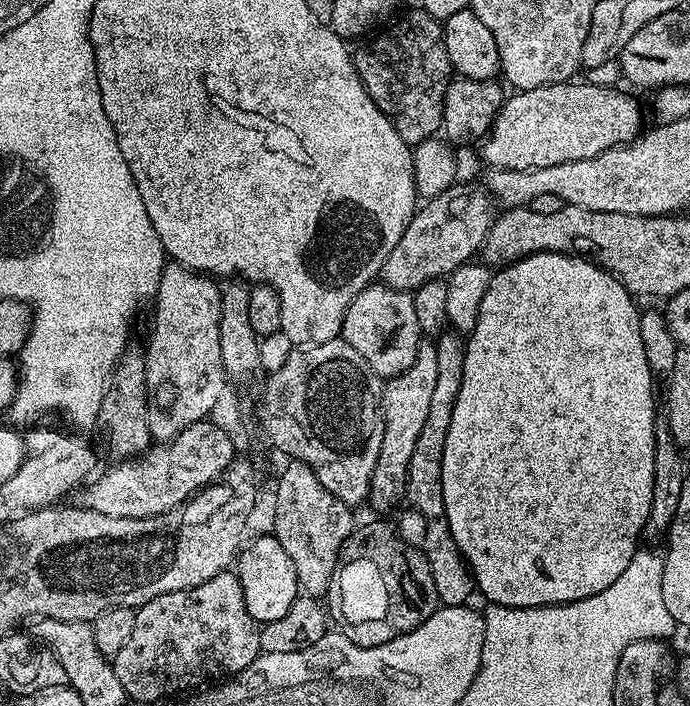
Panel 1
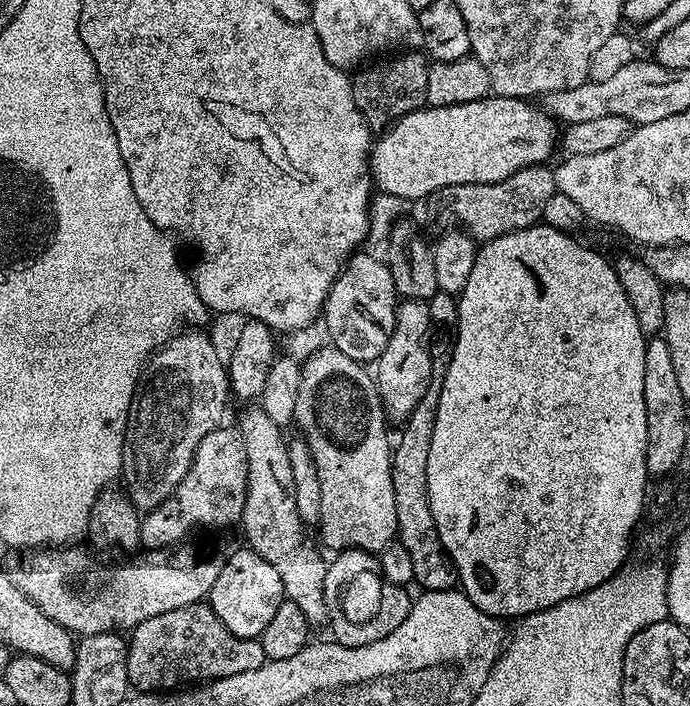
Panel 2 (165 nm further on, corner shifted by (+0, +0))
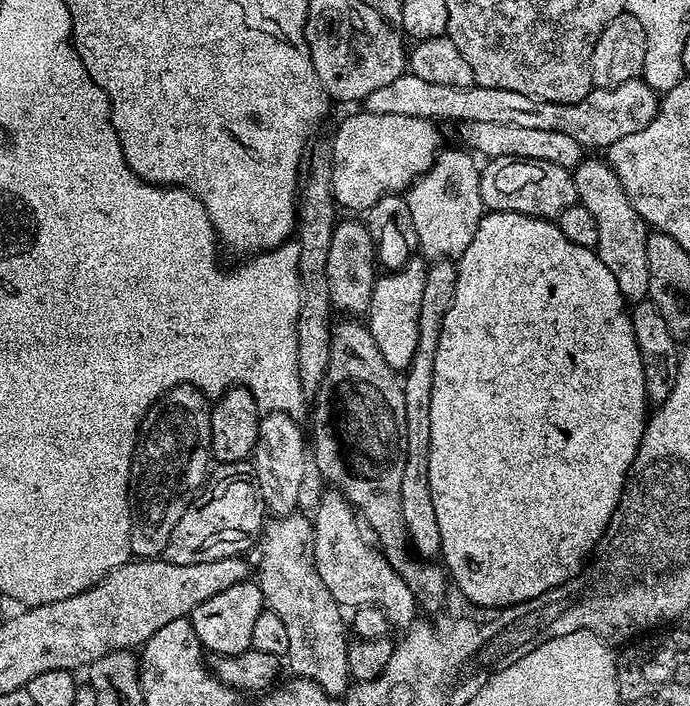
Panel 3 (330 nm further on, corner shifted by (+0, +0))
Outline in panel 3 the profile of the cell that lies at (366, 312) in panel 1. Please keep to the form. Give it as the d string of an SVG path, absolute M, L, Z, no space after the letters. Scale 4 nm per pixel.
M348 218L352 220L344 220L341 219L339 223L337 223L336 228L334 229L334 238L330 238L330 254L326 254L326 282L330 286L330 298L332 299L332 306L333 309L337 313L340 314L347 314L349 317L352 318L360 318L367 313L368 307L370 306L370 294L374 290L374 282L376 281L376 277L378 275L378 261L376 259L376 242L373 240L372 235L368 233L368 226L367 223L361 222L360 224L358 221L359 219L356 218Z

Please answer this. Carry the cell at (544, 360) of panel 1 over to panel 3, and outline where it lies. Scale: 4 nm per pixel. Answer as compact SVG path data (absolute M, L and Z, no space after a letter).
M485 211L478 222L478 230L474 230L474 238L470 246L458 258L458 286L454 290L454 302L446 310L446 318L442 322L442 334L438 338L438 350L434 354L434 395L430 398L430 498L434 498L434 514L438 518L438 534L442 534L440 556L443 567L450 577L451 583L460 587L460 592L472 604L480 608L499 610L509 608L511 604L521 604L530 598L538 598L538 594L546 594L546 590L554 590L559 584L573 580L579 572L584 571L590 557L595 553L602 534L618 506L624 493L624 483L628 477L630 466L640 449L644 437L644 426L650 415L650 401L646 394L646 382L642 374L642 354L638 354L638 342L634 338L632 317L626 311L626 301L622 298L622 290L618 290L618 282L614 282L614 274L606 270L606 262L597 258L595 251L582 246L574 246L566 234L551 219L513 212Z

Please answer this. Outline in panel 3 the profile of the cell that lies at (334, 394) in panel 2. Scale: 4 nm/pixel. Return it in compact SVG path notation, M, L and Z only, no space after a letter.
M328 490L314 515L314 558L326 590L330 590L332 597L345 609L355 610L373 604L388 616L389 625L396 627L397 624L400 630L406 630L418 616L416 596L379 547L373 546L370 540L368 545L367 539L356 509L345 496Z

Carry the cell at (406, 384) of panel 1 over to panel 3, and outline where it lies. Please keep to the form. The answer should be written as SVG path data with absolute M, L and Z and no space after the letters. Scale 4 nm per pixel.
M419 255L408 257L403 268L385 271L377 275L374 290L370 294L370 306L366 313L366 323L374 342L378 342L378 350L382 350L382 358L392 368L406 370L414 358L414 350L418 350L418 314L422 311L422 289L426 286L428 269Z

